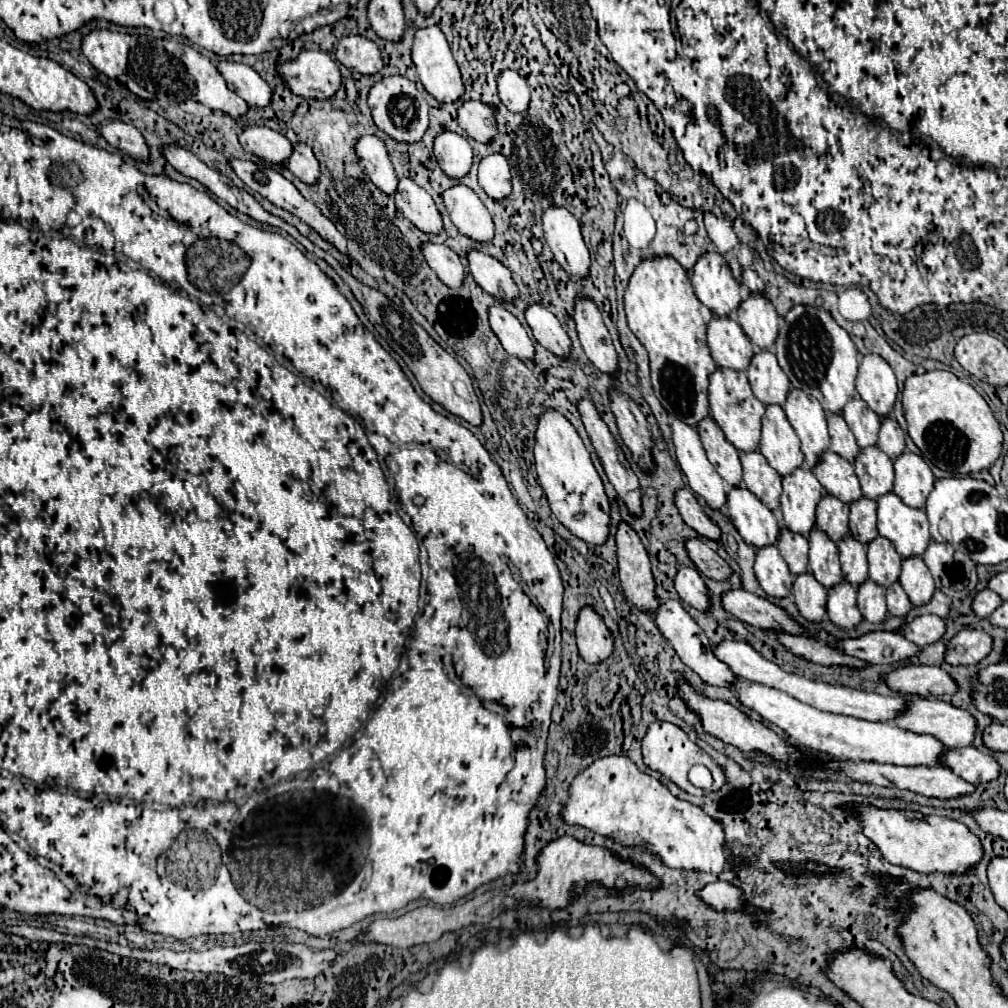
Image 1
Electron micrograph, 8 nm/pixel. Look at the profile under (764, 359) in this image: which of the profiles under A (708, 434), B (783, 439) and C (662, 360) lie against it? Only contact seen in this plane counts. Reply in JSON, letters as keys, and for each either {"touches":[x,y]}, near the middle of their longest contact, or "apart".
{"A":"apart","B":{"touches":[774,403]},"C":"apart"}

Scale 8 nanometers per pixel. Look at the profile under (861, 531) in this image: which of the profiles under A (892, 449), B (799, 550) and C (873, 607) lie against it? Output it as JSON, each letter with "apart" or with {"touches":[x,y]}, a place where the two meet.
{"A":"apart","B":"apart","C":"apart"}

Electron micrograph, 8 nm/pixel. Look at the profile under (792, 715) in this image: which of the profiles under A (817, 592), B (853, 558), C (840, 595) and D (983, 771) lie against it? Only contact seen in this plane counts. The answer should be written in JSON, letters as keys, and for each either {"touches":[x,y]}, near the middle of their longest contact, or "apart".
{"A":"apart","B":"apart","C":"apart","D":{"touches":[942,755]}}

